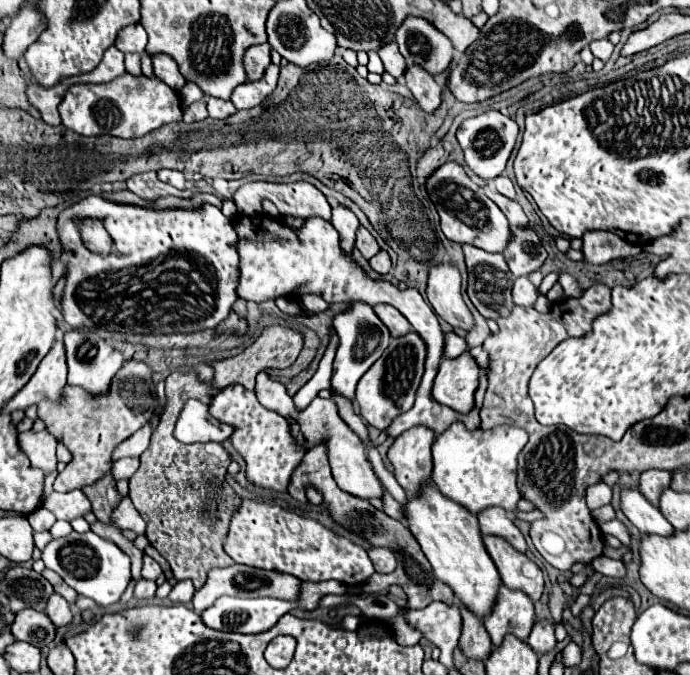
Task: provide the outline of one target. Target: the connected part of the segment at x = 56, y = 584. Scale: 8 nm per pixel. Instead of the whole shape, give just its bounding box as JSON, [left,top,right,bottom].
[41,569,77,603]

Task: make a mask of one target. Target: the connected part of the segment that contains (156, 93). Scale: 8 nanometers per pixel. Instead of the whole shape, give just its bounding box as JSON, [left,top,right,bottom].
[59,73,183,139]

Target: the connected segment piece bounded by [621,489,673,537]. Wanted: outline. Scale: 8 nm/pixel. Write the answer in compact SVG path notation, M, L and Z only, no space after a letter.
M621 489L621 511L641 533L671 535L671 523L637 489Z

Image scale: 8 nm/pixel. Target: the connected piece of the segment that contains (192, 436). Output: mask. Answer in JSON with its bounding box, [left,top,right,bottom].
[175,399,233,443]

